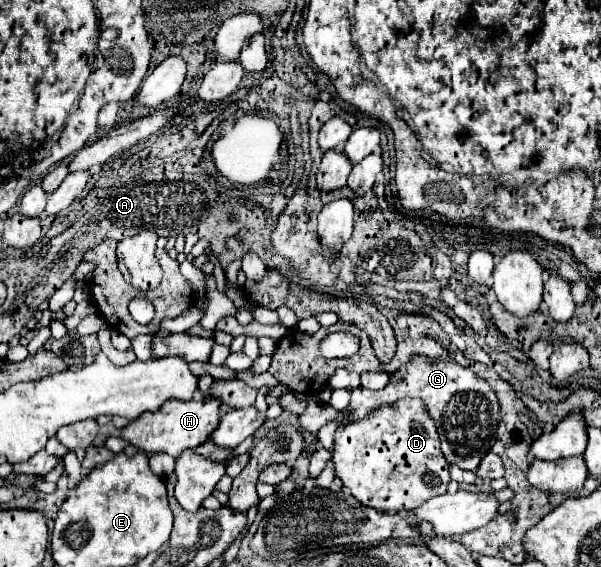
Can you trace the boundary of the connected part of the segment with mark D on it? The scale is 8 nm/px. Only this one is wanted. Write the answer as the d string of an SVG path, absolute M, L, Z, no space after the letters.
M400 399L390 405L382 405L374 409L364 419L352 421L342 427L334 435L334 451L336 475L350 489L350 493L362 501L362 505L370 505L374 509L382 509L384 513L396 513L400 509L416 509L424 501L434 495L446 493L446 485L450 481L448 461L440 449L438 427L430 413L426 411L426 403L422 399Z

